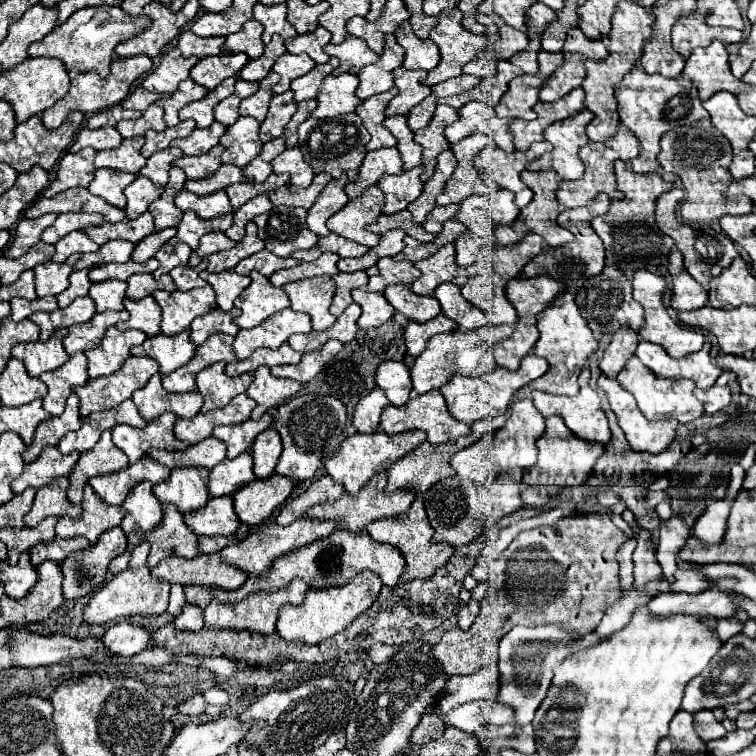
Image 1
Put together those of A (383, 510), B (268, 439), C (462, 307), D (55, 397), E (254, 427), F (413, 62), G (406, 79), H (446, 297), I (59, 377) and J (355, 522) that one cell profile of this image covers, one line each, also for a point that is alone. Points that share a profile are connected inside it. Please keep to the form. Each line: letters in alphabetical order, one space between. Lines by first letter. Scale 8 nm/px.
A J
B
C H
D I
E
F
G

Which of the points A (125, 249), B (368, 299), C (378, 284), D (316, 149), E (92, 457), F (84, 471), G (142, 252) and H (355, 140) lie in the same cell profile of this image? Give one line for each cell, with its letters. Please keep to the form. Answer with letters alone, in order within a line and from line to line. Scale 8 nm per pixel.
A
B
C
D H
E F
G

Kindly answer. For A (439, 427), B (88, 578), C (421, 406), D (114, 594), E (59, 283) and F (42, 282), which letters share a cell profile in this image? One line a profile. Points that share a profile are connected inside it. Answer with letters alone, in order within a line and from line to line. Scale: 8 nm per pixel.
A C
B
D
E F

